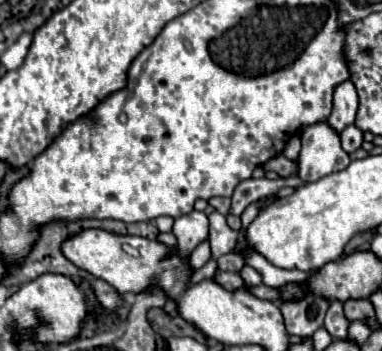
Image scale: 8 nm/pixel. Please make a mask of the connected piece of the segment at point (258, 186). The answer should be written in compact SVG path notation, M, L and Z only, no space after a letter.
M293 175L293 177L281 177L281 179L275 179L275 181L265 179L265 177L263 179L247 179L247 181L241 181L235 187L235 193L231 197L231 209L229 209L229 213L231 215L241 215L243 209L249 203L253 203L253 201L257 201L261 197L273 195L273 193L277 193L285 185L299 187L299 185L303 185L303 181L297 175Z

